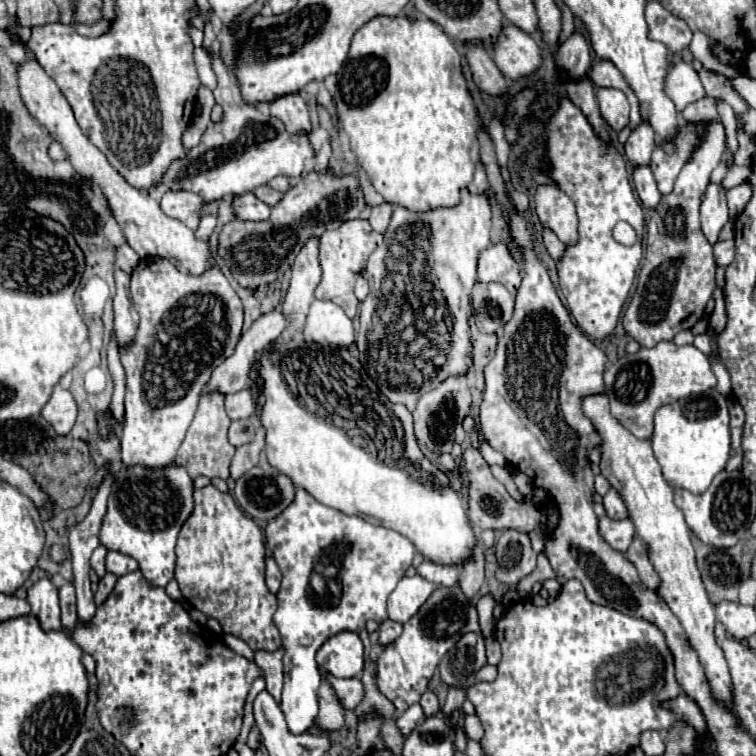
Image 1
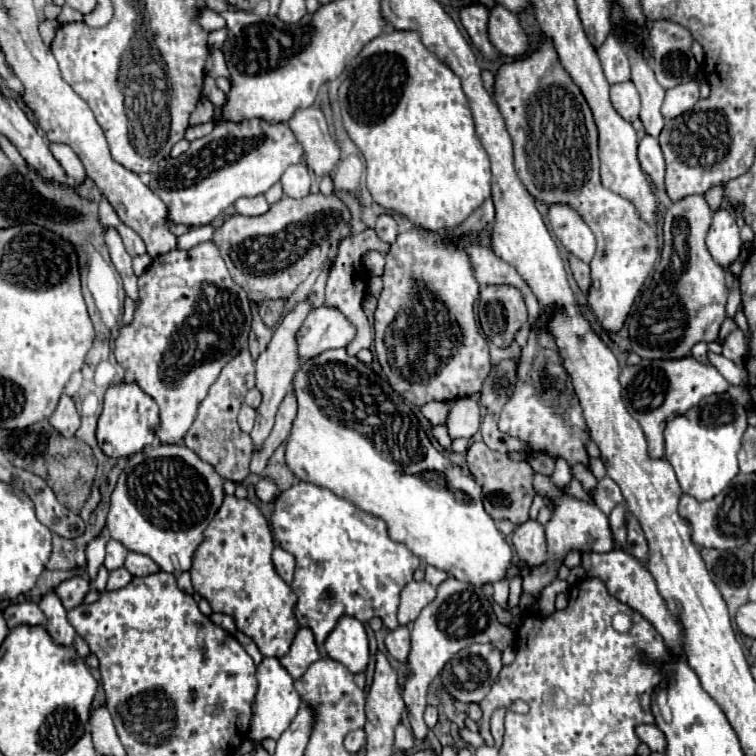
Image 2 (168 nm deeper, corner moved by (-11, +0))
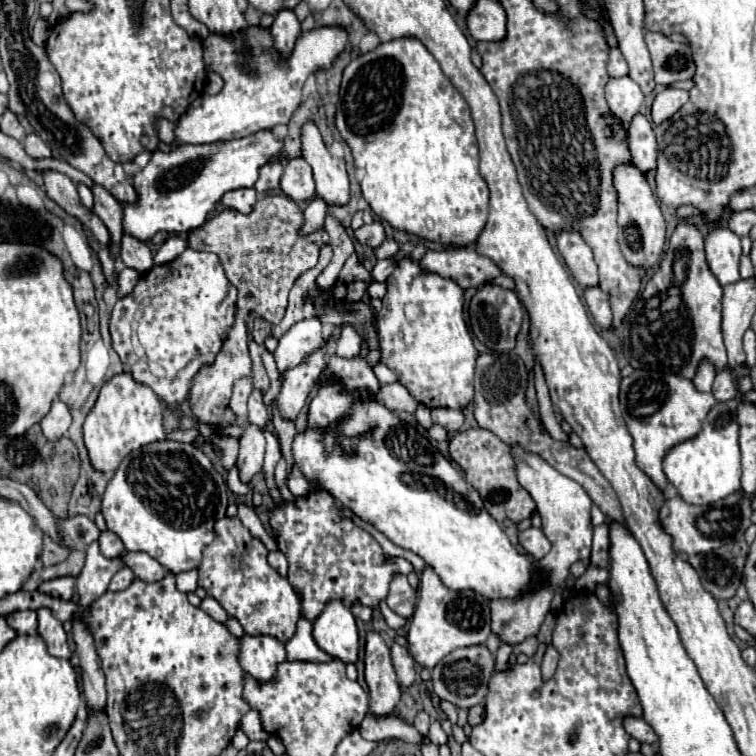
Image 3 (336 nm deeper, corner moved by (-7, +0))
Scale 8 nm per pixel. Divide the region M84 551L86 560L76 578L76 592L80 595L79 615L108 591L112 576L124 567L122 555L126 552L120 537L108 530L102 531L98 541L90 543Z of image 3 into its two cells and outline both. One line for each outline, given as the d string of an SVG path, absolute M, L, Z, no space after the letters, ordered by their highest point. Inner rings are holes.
M108 530L101 532L98 543L106 559L122 558L122 555L126 552L120 537Z
M98 541L90 543L89 546L85 547L84 551L86 560L81 573L76 578L76 592L80 595L78 600L79 615L95 599L108 591L112 576L119 571L119 568L124 567L122 558L106 559L101 552Z

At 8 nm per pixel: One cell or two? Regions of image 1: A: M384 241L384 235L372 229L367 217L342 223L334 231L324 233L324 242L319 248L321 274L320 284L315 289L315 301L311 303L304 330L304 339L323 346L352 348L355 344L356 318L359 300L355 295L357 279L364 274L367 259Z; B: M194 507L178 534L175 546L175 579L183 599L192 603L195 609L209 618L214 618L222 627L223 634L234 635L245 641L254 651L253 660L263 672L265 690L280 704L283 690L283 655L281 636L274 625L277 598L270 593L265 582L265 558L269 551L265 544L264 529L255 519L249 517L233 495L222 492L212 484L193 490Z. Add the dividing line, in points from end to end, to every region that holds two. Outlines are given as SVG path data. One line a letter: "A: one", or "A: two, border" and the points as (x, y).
A: two, border (315, 300), (323, 299), (335, 302), (354, 321)
B: two, border (281, 646), (274, 650), (256, 649), (254, 651)

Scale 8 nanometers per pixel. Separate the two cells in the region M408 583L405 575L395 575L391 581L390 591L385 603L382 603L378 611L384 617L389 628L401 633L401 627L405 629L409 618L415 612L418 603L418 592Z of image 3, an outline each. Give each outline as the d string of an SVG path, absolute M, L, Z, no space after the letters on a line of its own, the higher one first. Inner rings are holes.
M395 575L385 602L392 611L408 619L413 616L418 603L418 592L409 584L407 576Z
M382 603L380 606L380 610L378 611L384 617L384 621L386 621L389 628L394 629L394 631L401 633L401 627L405 629L407 627L407 623L409 621L408 618L399 615L392 611L392 609L385 603Z

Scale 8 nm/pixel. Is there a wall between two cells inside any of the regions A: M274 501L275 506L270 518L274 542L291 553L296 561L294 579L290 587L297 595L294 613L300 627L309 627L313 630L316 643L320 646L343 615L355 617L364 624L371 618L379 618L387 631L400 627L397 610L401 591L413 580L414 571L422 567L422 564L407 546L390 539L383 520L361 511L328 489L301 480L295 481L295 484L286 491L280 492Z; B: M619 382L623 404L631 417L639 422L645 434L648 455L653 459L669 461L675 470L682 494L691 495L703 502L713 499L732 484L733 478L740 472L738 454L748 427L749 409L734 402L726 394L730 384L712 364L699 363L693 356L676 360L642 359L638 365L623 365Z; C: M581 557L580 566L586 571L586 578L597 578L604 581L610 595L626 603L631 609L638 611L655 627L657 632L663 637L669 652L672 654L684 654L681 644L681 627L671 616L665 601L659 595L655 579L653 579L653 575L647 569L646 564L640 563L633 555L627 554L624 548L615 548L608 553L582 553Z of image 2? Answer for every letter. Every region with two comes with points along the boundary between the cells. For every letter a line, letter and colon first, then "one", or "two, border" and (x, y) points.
A: one
B: two, border (725, 394), (707, 395), (683, 414), (675, 416), (664, 427), (664, 458)
C: one

